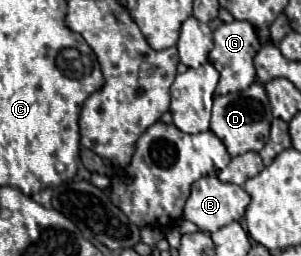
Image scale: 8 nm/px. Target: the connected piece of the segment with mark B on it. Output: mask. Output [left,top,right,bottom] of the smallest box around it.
[184,175,250,233]

